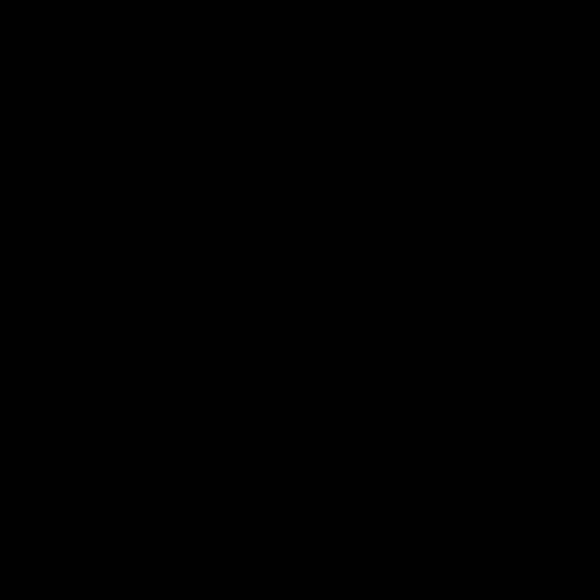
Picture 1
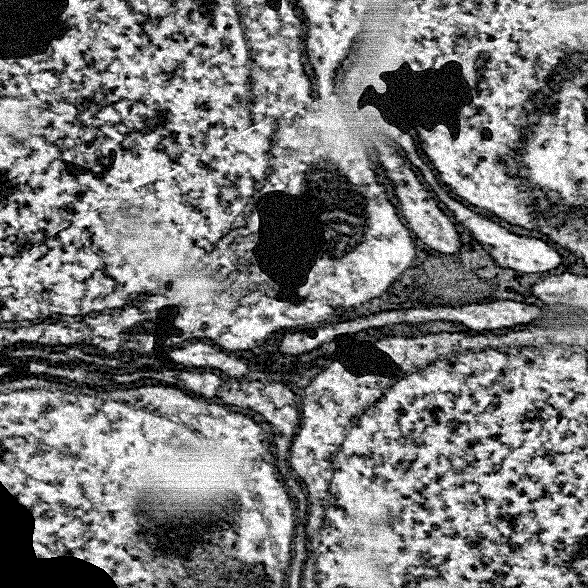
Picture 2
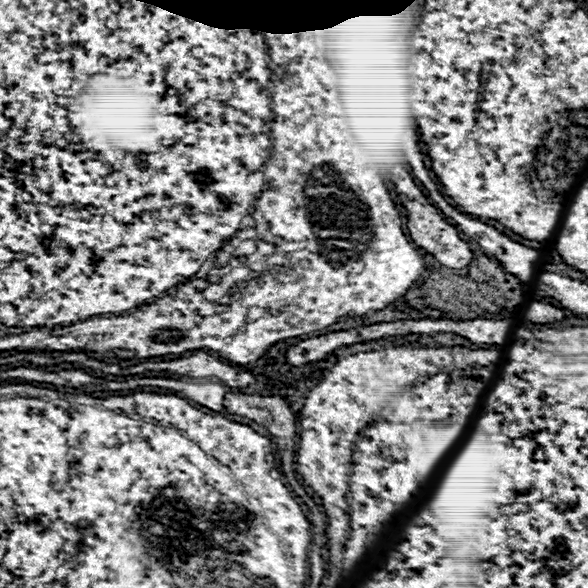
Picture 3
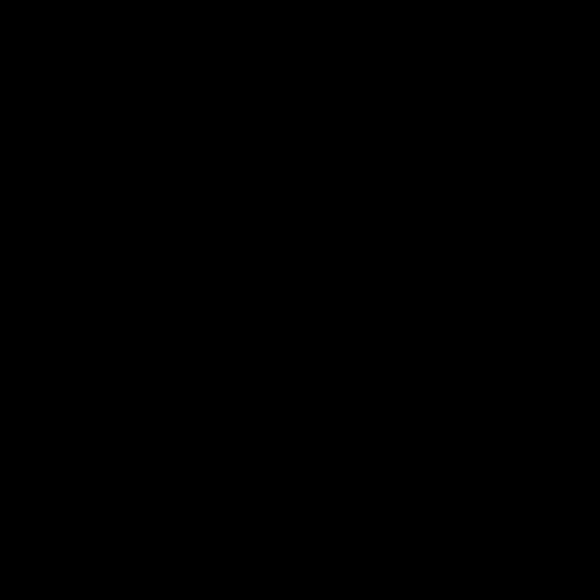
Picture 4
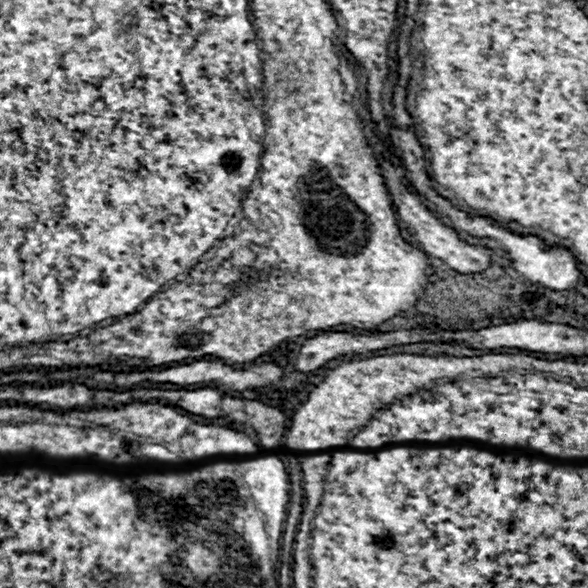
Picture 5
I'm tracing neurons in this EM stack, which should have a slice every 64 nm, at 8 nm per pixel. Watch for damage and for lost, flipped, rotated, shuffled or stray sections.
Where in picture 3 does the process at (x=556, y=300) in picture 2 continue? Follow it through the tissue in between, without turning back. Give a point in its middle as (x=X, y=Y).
(x=576, y=297)

